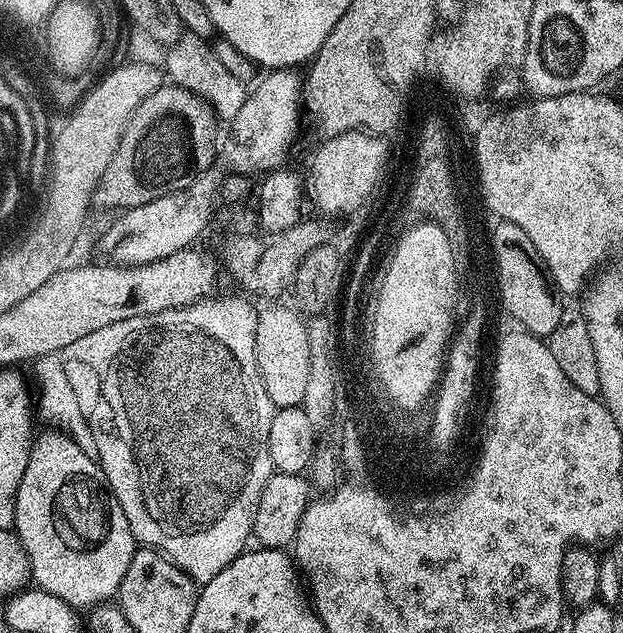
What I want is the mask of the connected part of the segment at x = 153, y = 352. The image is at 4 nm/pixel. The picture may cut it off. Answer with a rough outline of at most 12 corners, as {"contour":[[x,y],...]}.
{"contour":[[238,300],[33,365],[139,545],[247,551],[276,409]]}

